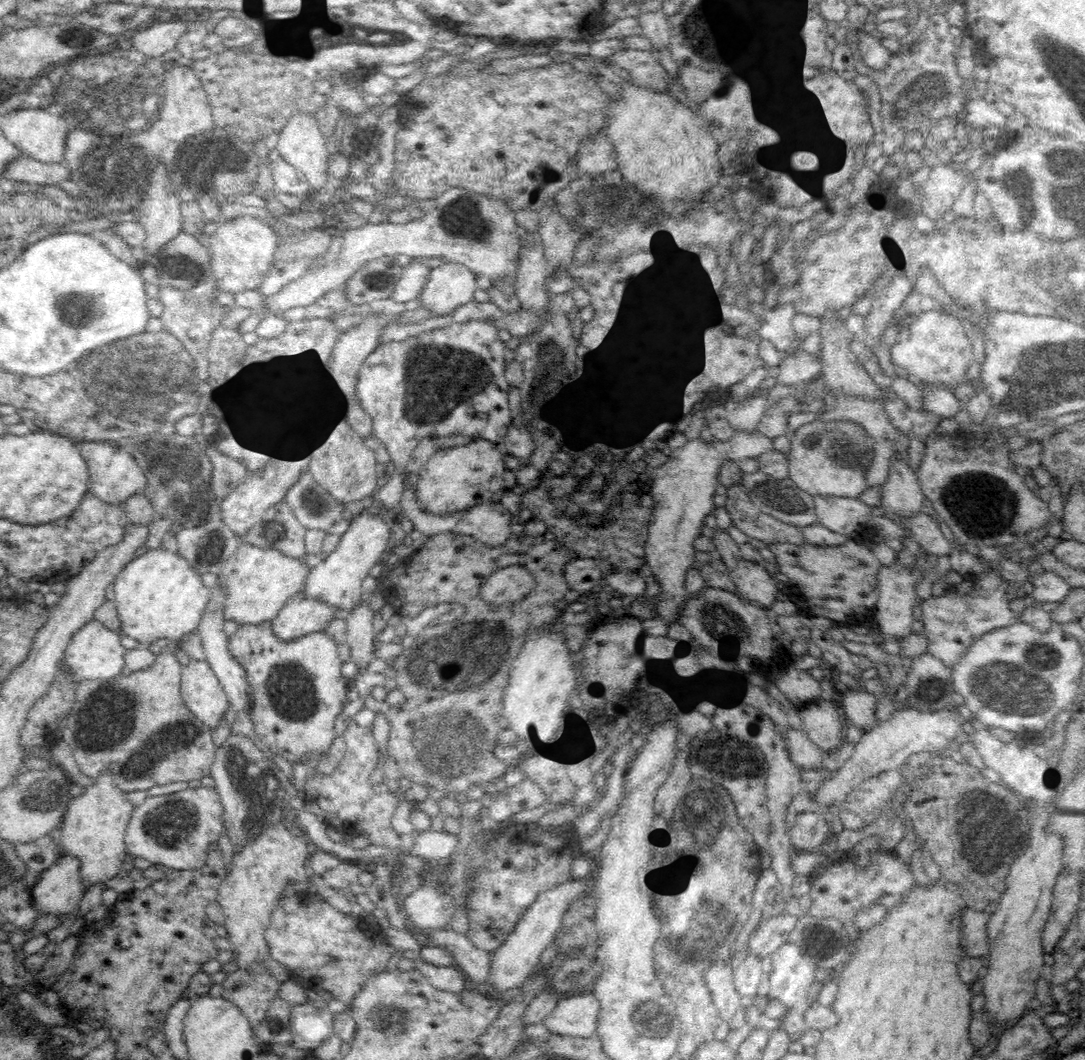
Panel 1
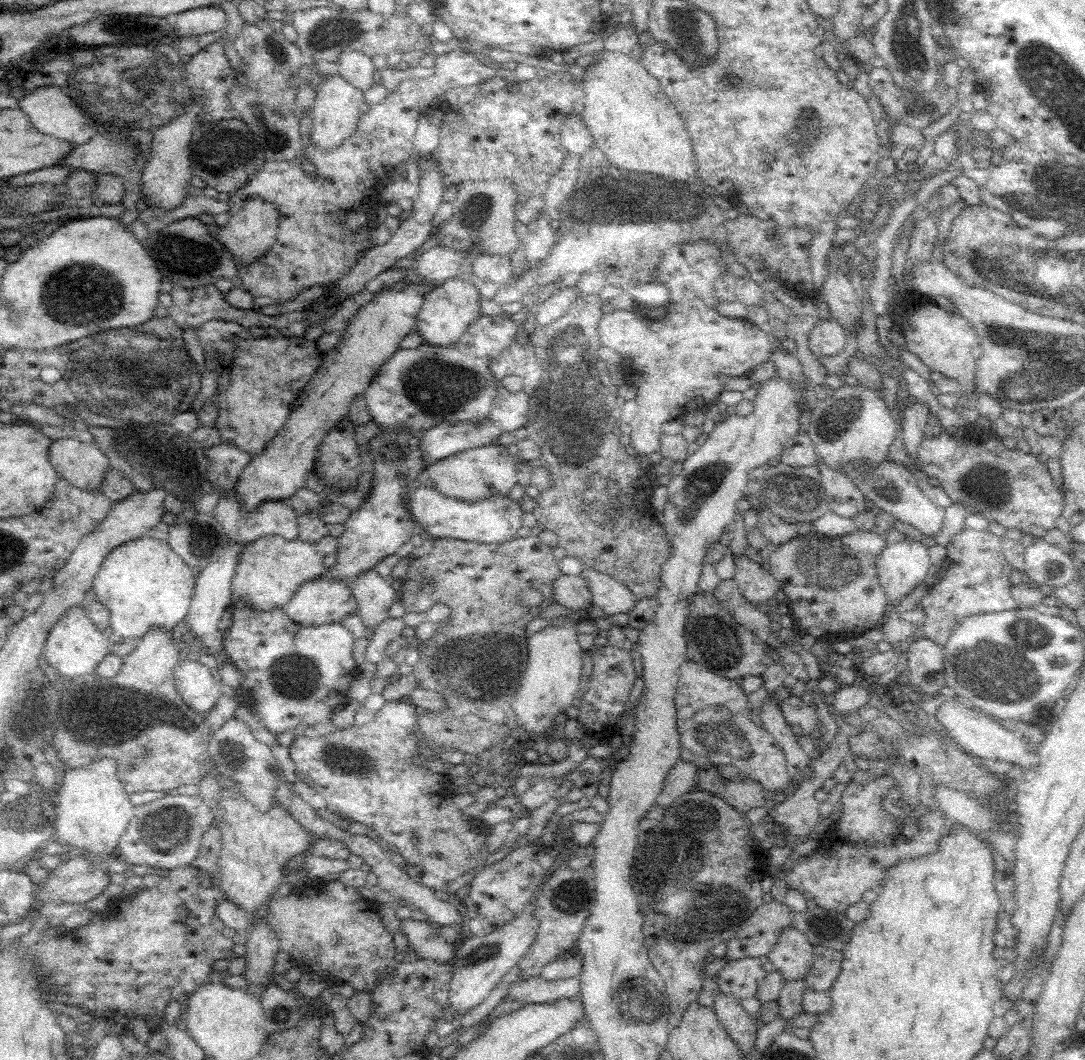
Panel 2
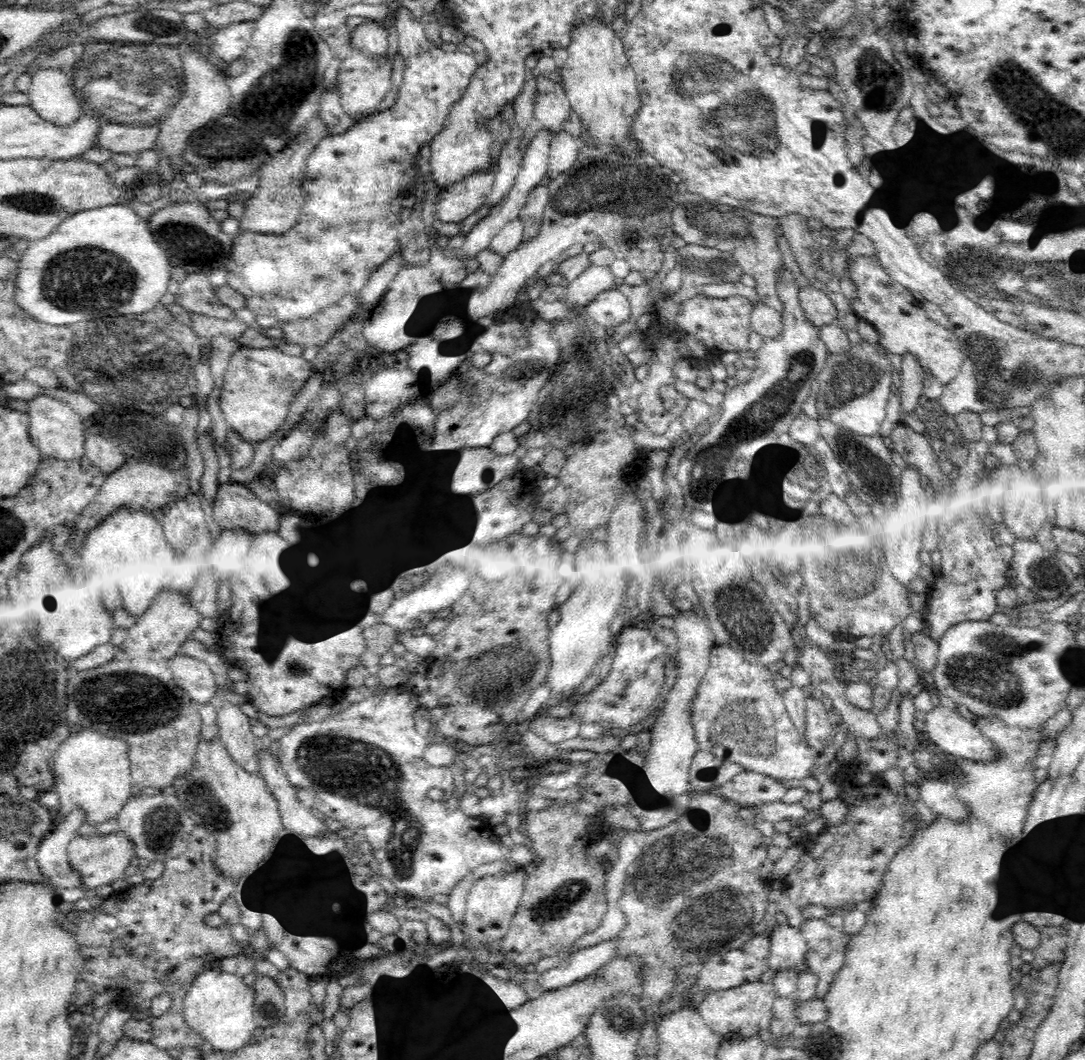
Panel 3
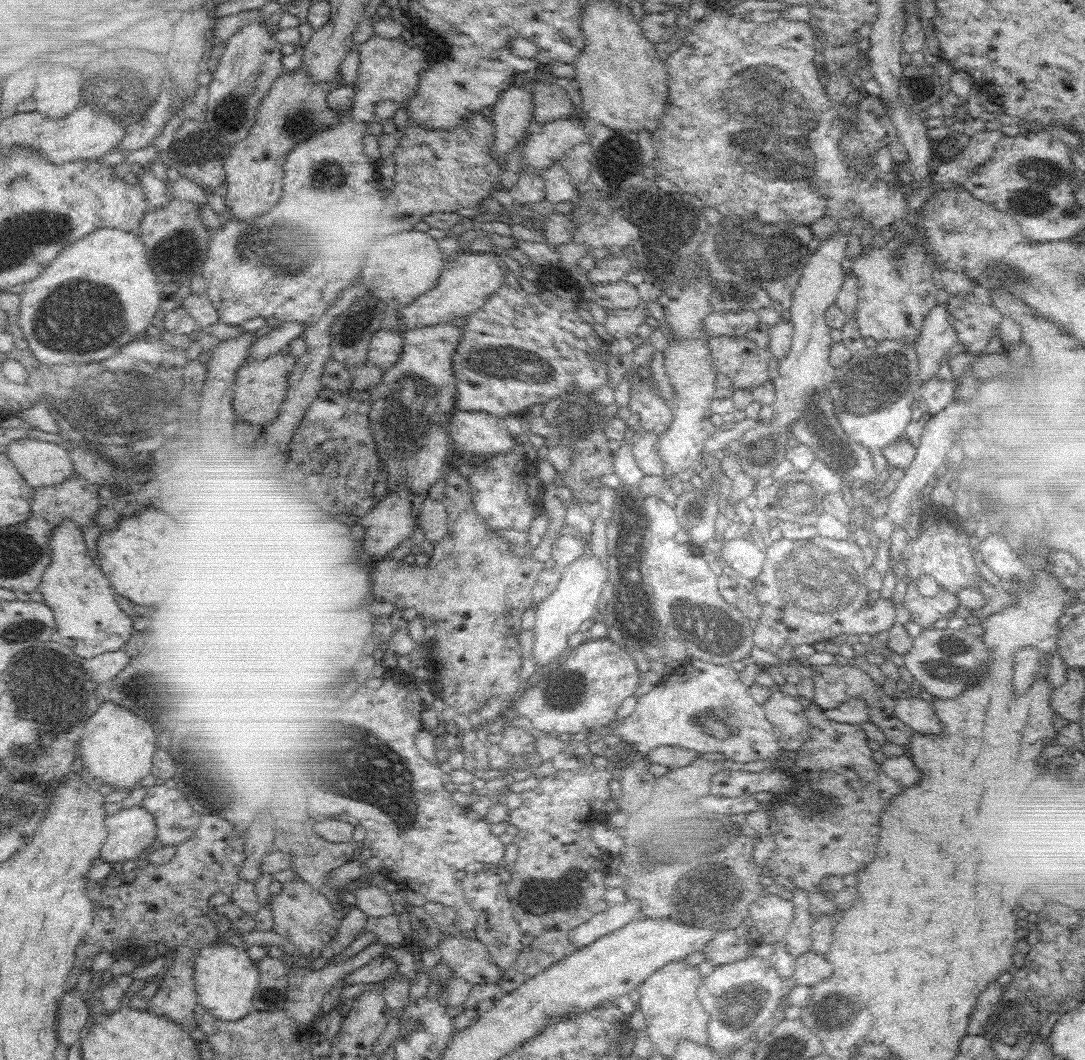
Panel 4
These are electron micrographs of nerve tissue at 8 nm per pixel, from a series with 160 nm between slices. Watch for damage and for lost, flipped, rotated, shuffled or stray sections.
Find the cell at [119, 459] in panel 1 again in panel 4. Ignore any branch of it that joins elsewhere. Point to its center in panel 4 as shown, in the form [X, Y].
[42, 464]

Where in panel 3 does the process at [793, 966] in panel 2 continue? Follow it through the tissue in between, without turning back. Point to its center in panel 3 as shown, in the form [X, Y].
[787, 951]

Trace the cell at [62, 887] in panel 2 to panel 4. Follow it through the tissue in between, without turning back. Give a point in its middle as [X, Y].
[130, 831]

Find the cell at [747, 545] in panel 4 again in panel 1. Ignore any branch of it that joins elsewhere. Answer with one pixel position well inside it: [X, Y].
[754, 583]

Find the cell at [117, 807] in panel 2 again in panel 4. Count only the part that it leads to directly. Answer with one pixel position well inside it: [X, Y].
[118, 746]

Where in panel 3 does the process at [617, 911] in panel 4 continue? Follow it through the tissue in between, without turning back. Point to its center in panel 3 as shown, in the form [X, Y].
[585, 961]

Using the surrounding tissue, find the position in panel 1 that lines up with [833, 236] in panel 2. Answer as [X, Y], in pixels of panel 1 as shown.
[831, 234]

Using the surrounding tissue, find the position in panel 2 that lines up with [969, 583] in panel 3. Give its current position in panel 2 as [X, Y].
[970, 571]

